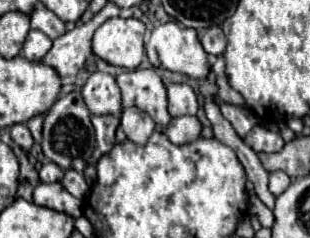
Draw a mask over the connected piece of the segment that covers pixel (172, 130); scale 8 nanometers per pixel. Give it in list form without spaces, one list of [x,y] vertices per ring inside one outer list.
[[[191,115],[173,117],[171,123],[167,125],[167,131],[165,131],[169,141],[175,145],[191,143],[199,137],[199,133],[201,133],[201,123],[197,121],[197,117],[191,117]]]

